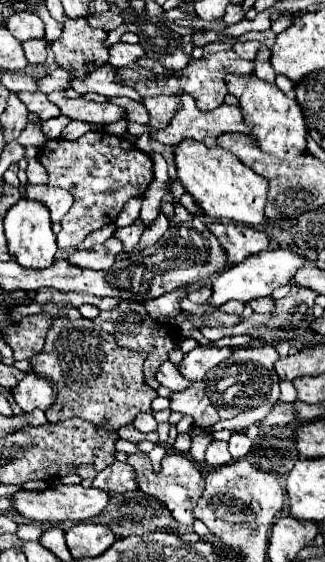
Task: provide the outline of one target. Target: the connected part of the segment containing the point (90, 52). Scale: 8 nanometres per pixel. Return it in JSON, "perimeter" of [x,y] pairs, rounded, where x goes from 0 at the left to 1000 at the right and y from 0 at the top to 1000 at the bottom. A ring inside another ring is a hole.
{"perimeter":[[[262,32],[206,36],[188,68],[157,78],[169,110],[255,142],[268,107],[286,107],[298,117],[335,107],[335,89],[317,82],[323,68],[329,57],[280,50]]]}

